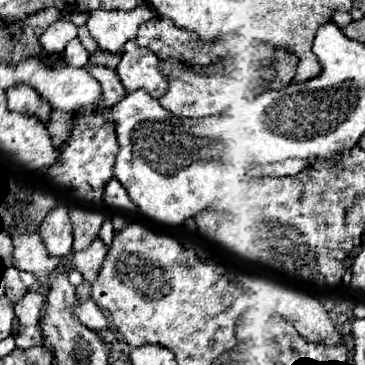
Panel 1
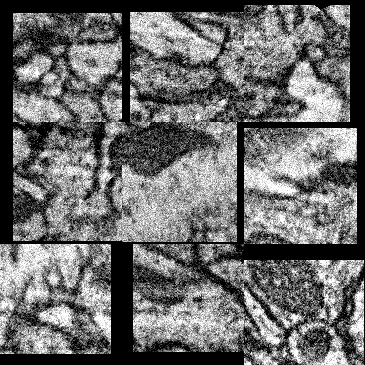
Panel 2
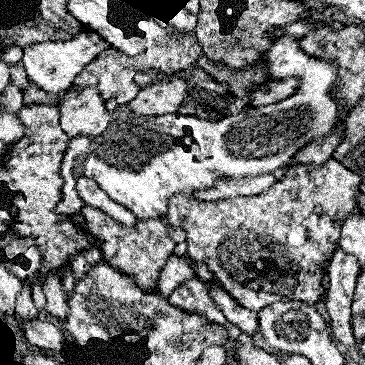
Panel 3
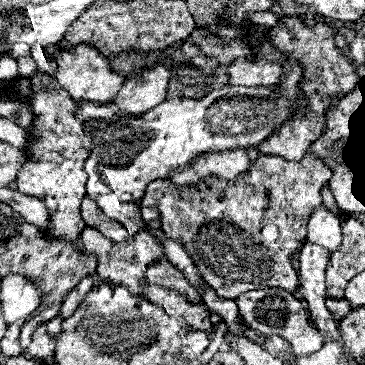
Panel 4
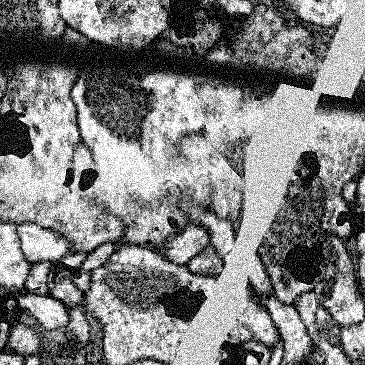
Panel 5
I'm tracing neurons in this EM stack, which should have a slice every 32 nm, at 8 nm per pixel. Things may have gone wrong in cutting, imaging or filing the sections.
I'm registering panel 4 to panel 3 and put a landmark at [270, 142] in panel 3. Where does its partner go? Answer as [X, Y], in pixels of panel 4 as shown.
[247, 121]

